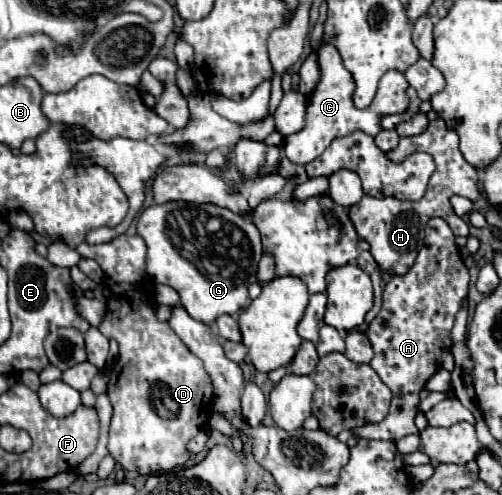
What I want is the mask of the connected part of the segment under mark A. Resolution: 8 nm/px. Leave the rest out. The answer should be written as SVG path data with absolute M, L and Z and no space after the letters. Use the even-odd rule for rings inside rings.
M431 219L425 233L425 247L419 251L415 265L405 275L395 275L387 283L383 307L367 329L367 337L375 351L369 365L393 391L393 399L387 419L353 431L363 439L399 441L409 433L419 433L415 425L415 417L419 415L419 393L437 373L443 357L451 349L455 315L463 307L463 299L469 291L469 271L459 255L449 225L443 219Z

